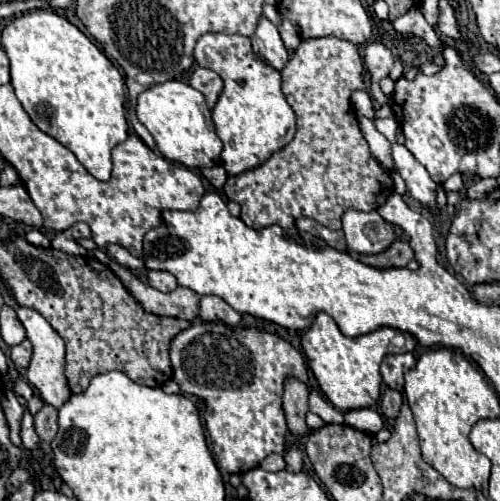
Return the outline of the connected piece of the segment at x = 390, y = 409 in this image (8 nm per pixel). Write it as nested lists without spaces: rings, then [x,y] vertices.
[[[384,389],[384,395],[382,395],[382,401],[380,401],[380,409],[386,417],[394,419],[400,411],[400,405],[402,405],[402,395],[396,391],[396,389]]]

